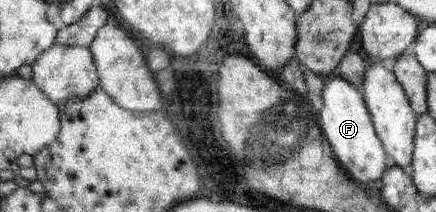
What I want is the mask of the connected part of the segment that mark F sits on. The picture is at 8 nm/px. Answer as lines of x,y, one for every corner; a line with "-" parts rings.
332,72
322,85
321,98
322,108
319,110
318,126
324,128
322,134
332,146
331,153
336,162
360,184
378,180
386,169
386,154
374,132
362,94
336,72

